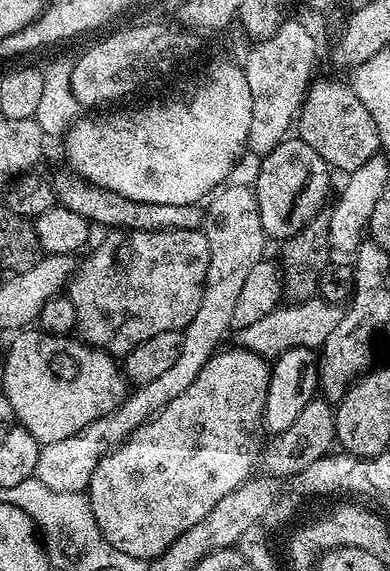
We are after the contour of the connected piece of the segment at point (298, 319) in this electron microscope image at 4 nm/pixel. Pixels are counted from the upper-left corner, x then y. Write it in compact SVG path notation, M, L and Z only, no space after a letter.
M319 296L309 298L304 302L279 306L268 316L256 320L255 324L241 327L237 341L241 347L265 358L275 358L293 347L308 347L318 350L321 349L333 329L338 326L343 311L343 307L339 303L326 301Z

